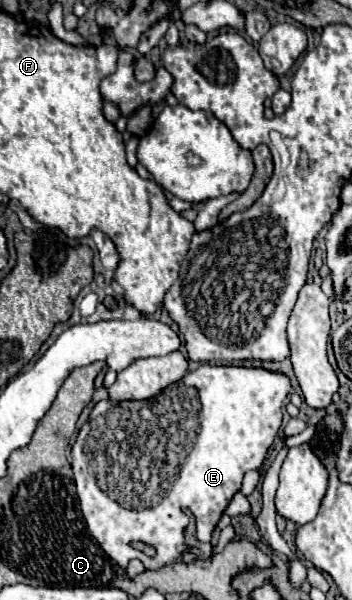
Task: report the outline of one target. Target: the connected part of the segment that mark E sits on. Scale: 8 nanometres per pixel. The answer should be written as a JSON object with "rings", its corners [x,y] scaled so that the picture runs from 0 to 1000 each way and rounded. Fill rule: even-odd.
{"rings":[[[580,607],[545,620],[528,620],[511,637],[483,640],[426,667],[284,667],[227,713],[205,743],[205,783],[239,867],[290,917],[347,947],[358,947],[375,930],[392,930],[420,950],[511,933],[517,920],[528,917],[523,880],[534,867],[511,863],[523,847],[534,847],[557,863],[551,893],[568,903],[597,903],[614,870],[642,850],[653,830],[682,817],[693,787],[733,783],[744,777],[750,760],[795,717],[801,670],[824,653],[824,633],[807,623],[761,620],[750,613]],[[432,823],[438,830],[455,830],[438,833],[449,843],[426,843]],[[392,900],[432,907],[443,913],[443,927],[426,930],[398,920],[381,910]]]}

